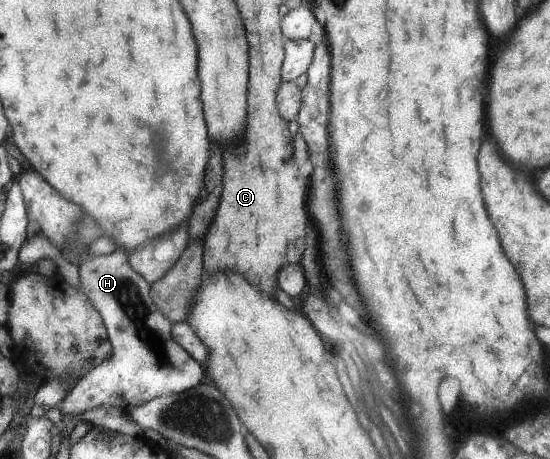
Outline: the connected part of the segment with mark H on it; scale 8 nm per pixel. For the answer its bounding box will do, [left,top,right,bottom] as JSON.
[58,233,205,415]

